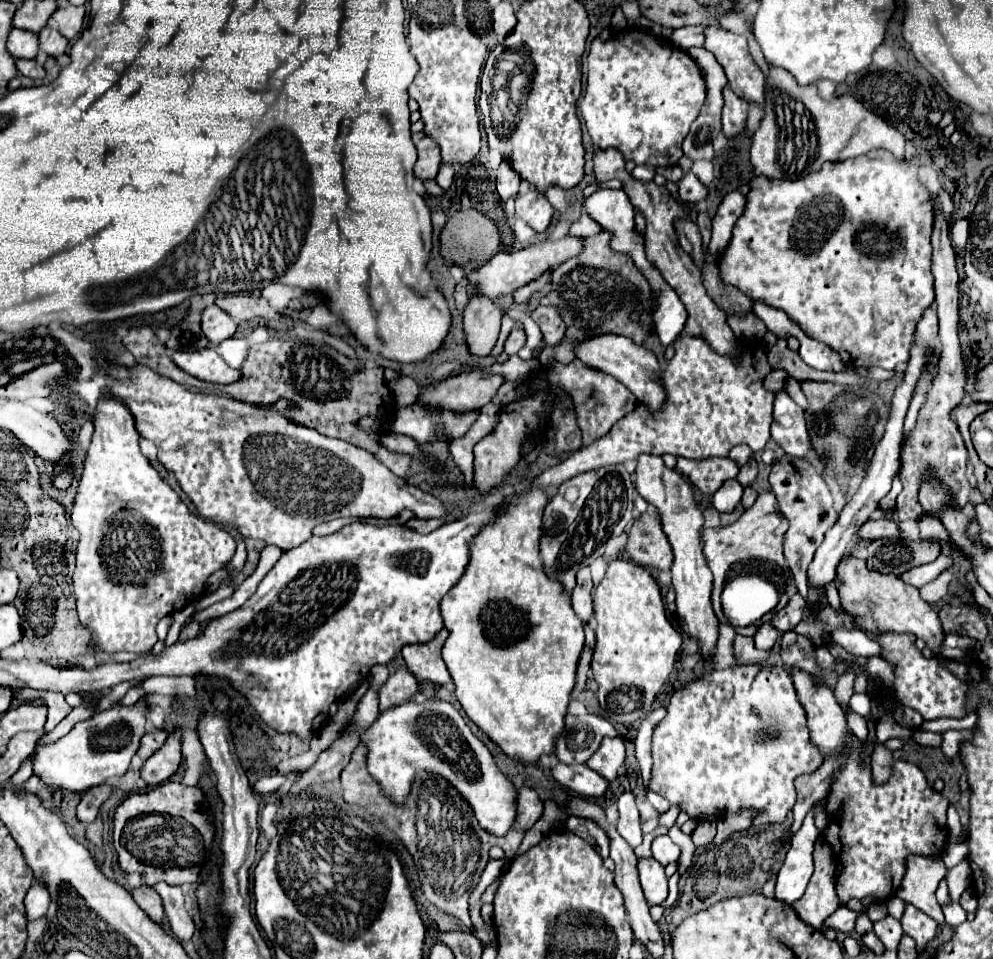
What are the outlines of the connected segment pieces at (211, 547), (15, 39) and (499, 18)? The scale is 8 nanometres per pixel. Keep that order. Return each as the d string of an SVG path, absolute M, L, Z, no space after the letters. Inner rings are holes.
M102 393L92 417L94 417L94 435L86 453L84 473L72 509L72 523L80 531L80 541L76 547L76 571L74 571L76 611L80 623L92 631L96 651L104 653L128 651L136 655L148 655L154 643L158 641L156 635L158 621L164 615L176 613L182 607L194 603L198 597L206 595L208 577L230 563L236 551L236 543L226 531L218 529L212 523L204 523L200 515L192 513L178 497L178 493L150 465L148 457L142 455L138 447L140 433L136 431L134 415L130 413L128 405L124 405L124 401ZM120 509L130 509L138 521L152 525L150 535L136 531L134 539L132 541L124 539L122 545L122 537L120 539L114 537L110 529L110 521L116 519L116 513Z
M14 27L8 37L8 51L16 59L34 59L38 53L38 35Z
M502 1L494 11L492 11L492 29L498 35L498 39L502 41L516 25L516 15L510 7L508 1Z

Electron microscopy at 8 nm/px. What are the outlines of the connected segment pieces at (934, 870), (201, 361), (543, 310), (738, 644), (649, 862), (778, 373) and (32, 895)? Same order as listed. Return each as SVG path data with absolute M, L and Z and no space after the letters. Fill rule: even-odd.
M910 855L906 859L906 873L902 879L900 889L896 895L930 915L936 923L944 923L942 909L936 899L936 887L940 879L946 875L946 867L942 863L940 855L934 857L922 857L922 855Z
M204 349L204 351L196 351L196 353L176 351L172 355L172 359L180 369L184 369L192 377L206 381L206 383L228 385L232 381L242 379L242 371L226 365L226 361L220 355L216 355L212 349Z
M542 303L542 305L538 305L532 311L532 319L540 327L546 345L556 345L556 343L562 341L562 337L564 337L564 323L560 321L560 315L556 313L556 309L550 309L550 305Z
M736 635L732 641L732 649L734 649L734 657L738 661L738 665L748 665L748 663L762 663L770 657L770 649L758 649L754 645L752 637L744 637L744 635Z
M640 859L638 861L640 871L640 885L644 889L644 895L650 905L660 905L668 897L668 877L664 873L664 867L656 859Z
M774 369L764 377L764 387L768 391L776 391L778 387L784 387L784 379L786 379L786 371L782 369Z
M34 883L32 889L28 891L24 903L26 903L26 919L28 919L28 921L42 919L42 917L46 917L48 905L50 905L48 891L46 891L42 885L36 885L36 883Z

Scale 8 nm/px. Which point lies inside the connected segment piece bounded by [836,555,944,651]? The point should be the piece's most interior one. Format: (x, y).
(881, 604)

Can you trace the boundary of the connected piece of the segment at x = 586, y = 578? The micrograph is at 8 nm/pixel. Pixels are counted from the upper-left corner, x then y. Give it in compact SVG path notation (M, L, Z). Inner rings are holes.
M584 567L576 575L576 587L572 591L572 607L576 615L586 623L592 617L592 577L590 569Z

